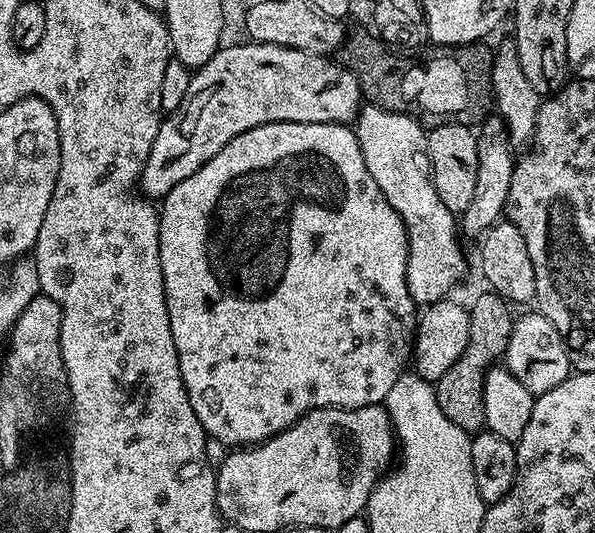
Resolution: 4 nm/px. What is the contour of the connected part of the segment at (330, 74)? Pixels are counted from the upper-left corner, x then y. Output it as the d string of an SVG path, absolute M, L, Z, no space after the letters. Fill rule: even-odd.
M230 45L219 48L212 60L191 76L190 90L182 102L174 125L164 123L158 128L156 143L142 169L140 189L147 198L167 197L178 183L188 179L204 167L232 139L261 125L274 123L332 123L350 125L357 118L363 104L362 89L350 74L349 68L320 53L305 53L279 45Z

